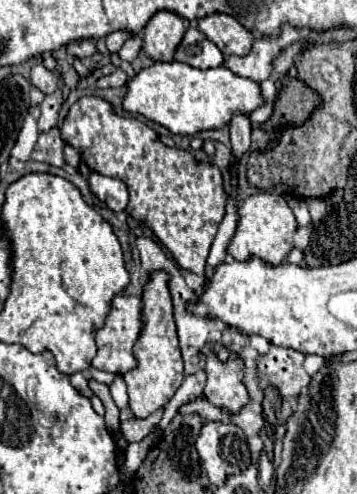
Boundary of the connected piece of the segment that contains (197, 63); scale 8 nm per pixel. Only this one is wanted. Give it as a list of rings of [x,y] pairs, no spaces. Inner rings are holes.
[[[192,26],[186,30],[182,42],[178,44],[178,48],[174,52],[174,60],[186,62],[200,70],[206,70],[206,68],[220,66],[224,56],[198,28]]]

